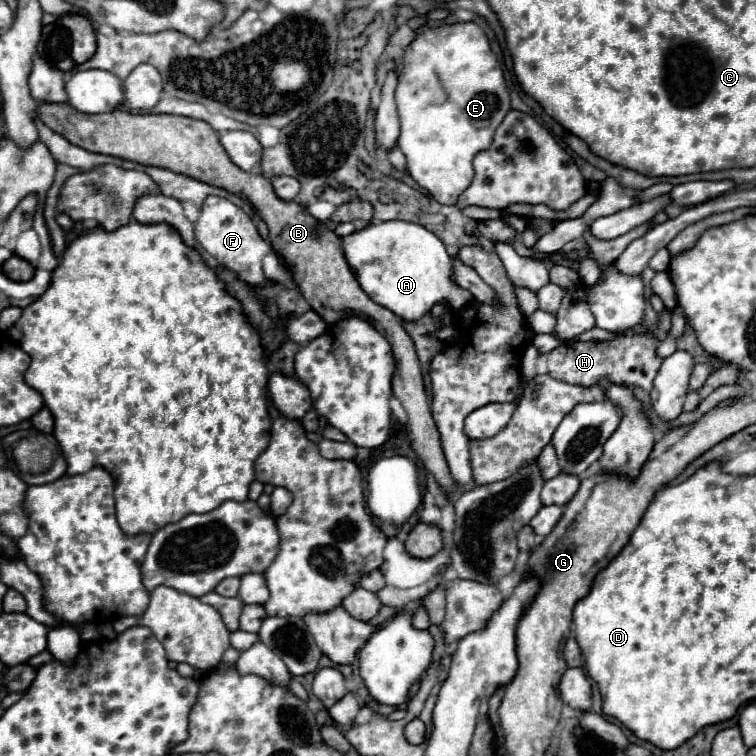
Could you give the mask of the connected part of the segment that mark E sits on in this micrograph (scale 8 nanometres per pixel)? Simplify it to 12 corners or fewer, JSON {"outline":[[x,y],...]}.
{"outline":[[474,22],[418,32],[396,104],[410,176],[456,204],[510,112]]}

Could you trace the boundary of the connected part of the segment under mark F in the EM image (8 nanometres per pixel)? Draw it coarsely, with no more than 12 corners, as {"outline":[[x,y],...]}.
{"outline":[[208,196],[194,236],[216,266],[248,286],[268,282],[272,246],[252,218]]}

